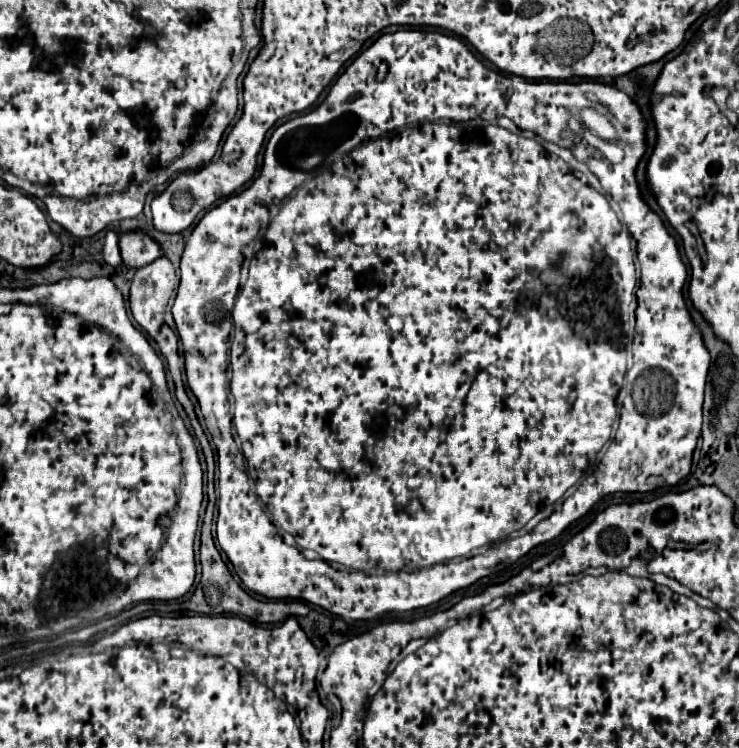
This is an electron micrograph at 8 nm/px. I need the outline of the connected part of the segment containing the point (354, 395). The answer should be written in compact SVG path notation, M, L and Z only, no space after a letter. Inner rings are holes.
M400 30L400 32L394 32L394 34L382 34L382 36L380 36L380 38L378 38L378 40L376 40L376 42L372 42L372 46L368 46L368 48L366 48L366 50L364 50L364 52L362 52L362 54L360 54L360 56L358 56L358 58L356 58L356 60L354 60L354 62L352 62L352 64L350 64L350 66L348 66L348 68L346 68L346 70L344 70L344 72L342 72L342 74L340 74L340 76L338 76L338 80L336 80L336 82L334 82L334 84L332 84L332 88L330 88L330 94L328 94L328 96L326 96L326 100L324 100L324 102L322 102L322 104L320 104L320 106L316 106L316 108L314 108L314 110L310 110L310 112L306 112L306 114L302 114L302 116L296 116L296 118L292 118L292 120L288 120L288 122L284 122L284 124L280 124L280 126L278 126L278 128L276 128L276 130L274 130L274 132L272 132L272 136L270 136L270 138L268 138L268 142L266 142L266 148L264 148L264 162L262 162L262 170L260 170L260 174L258 174L258 178L256 178L256 180L254 180L254 182L252 182L252 184L250 184L250 186L248 186L248 188L246 188L246 190L242 190L242 192L240 192L240 194L234 194L234 196L230 196L230 198L228 198L228 200L224 200L224 202L222 202L222 204L220 204L220 206L216 206L216 208L212 208L212 210L210 210L210 212L206 212L206 214L204 214L204 218L202 218L202 220L200 220L200 222L198 222L198 224L196 224L196 226L194 226L194 230L192 230L192 234L190 234L190 238L188 238L188 242L186 242L186 246L184 246L184 252L182 252L182 262L180 262L180 286L178 286L178 294L176 294L176 300L174 300L174 306L172 306L172 314L174 314L174 322L176 322L176 328L178 328L178 336L180 336L180 340L182 340L182 346L184 346L184 358L186 358L186 376L188 376L188 386L190 386L190 390L192 390L192 392L194 392L194 396L196 396L196 398L198 398L198 402L200 402L200 410L202 410L202 416L204 416L204 420L206 420L206 426L208 426L208 430L210 430L210 434L212 434L212 442L214 442L214 446L216 446L216 450L218 450L218 470L220 470L220 478L218 478L218 522L216 522L216 538L218 538L218 544L220 544L220 548L222 548L222 550L224 550L224 552L226 552L226 556L228 556L228 560L230 560L230 562L232 562L232 566L234 566L234 572L236 572L236 574L238 574L238 576L240 576L240 580L242 580L242 584L244 584L244 586L246 586L246 588L248 588L248 590L252 590L252 592L254 592L254 594L258 594L258 596L264 596L264 598L268 598L268 600L280 600L280 598L292 598L292 600L304 600L304 602L310 602L310 604L316 604L316 606L320 606L320 608L324 608L324 610L328 610L328 612L332 612L332 614L335 614L335 615L336 615L336 616L338 616L338 617L340 617L340 618L342 618L342 620L344 620L344 621L346 621L346 622L347 622L347 621L357 621L357 620L372 620L372 618L376 618L376 617L377 617L377 616L380 616L380 615L382 615L382 614L384 614L384 612L406 612L406 610L414 610L414 608L422 608L422 606L430 606L430 604L434 604L434 602L438 602L438 600L442 600L442 598L444 598L444 596L448 596L448 594L450 594L450 592L454 592L454 590L458 590L458 588L466 588L466 586L470 586L470 584L474 584L474 582L476 582L476 580L478 580L478 578L484 578L484 576L488 576L488 574L492 574L492 572L496 572L496 570L498 570L498 566L500 566L500 564L502 564L502 566L508 566L508 564L512 564L512 562L516 562L516 560L518 560L518 558L522 558L522 556L524 556L524 554L526 554L526 552L530 552L530 550L532 550L532 548L534 548L534 546L538 546L538 544L542 544L542 542L548 542L548 540L552 540L552 538L556 538L556 536L558 536L558 534L560 534L560 532L562 532L562 530L564 530L564 528L566 528L566 526L568 526L568 524L572 524L572 522L574 522L574 520L578 520L578 518L580 518L580 516L584 516L584 514L586 514L586 512L588 512L588 510L590 510L590 508L592 508L592 506L594 506L594 504L596 504L596 502L598 502L598 500L600 500L600 498L602 498L602 496L604 496L604 494L612 494L612 492L650 492L650 490L654 490L654 488L658 488L658 486L670 486L670 484L676 484L676 482L678 482L678 480L682 480L682 478L684 478L684 476L686 476L686 474L688 474L688 472L690 472L690 464L692 464L692 452L694 452L694 448L696 448L696 440L698 440L698 436L700 436L700 428L702 428L702 398L704 398L704 386L706 386L706 376L708 376L708 368L710 368L710 354L708 354L708 350L706 350L706 348L704 348L704 344L702 344L702 336L700 336L700 332L698 332L698 328L696 328L696 326L694 326L694 322L692 322L692 318L690 318L690 314L688 314L688 308L686 308L686 302L684 302L684 296L682 296L682 286L684 286L684 282L686 282L686 266L684 266L684 262L682 262L682 258L680 258L680 252L678 252L678 246L676 246L676 240L674 240L674 238L672 238L672 236L670 236L670 234L668 234L668 230L666 230L666 228L664 228L664 224L662 224L662 220L660 220L660 216L658 216L658 214L654 214L654 212L652 212L652 210L650 210L650 208L648 208L648 206L646 206L646 204L644 204L644 200L642 200L642 198L640 198L640 190L638 190L638 184L636 184L636 178L634 178L634 170L636 170L636 164L638 164L638 160L640 160L640 158L642 158L642 154L644 154L644 150L646 150L646 142L644 142L644 130L646 130L646 122L644 122L644 116L642 116L642 114L640 114L640 110L638 110L638 106L636 106L636 104L634 104L634 102L632 102L632 100L630 100L630 98L628 98L628 96L626 96L626 94L624 94L624 92L618 92L618 90L616 90L616 88L614 88L614 86L608 86L608 84L600 84L600 82L574 82L574 84L572 84L572 82L530 82L530 80L526 80L526 78L518 78L518 76L512 76L512 74L502 74L502 72L496 72L496 70L490 70L490 68L488 68L488 66L484 66L484 64L482 64L482 62L480 62L480 60L478 60L478 58L476 58L476 56L474 56L474 54L472 54L472 52L470 52L470 50L468 50L468 46L466 46L466 44L464 44L464 42L462 42L462 40L458 40L458 38L452 38L452 36L446 36L446 34L440 34L440 32L426 32L426 30ZM584 108L594 108L594 110L596 110L596 112L600 112L600 114L604 114L604 116L606 116L606 118L608 118L608 120L610 120L610 122L612 122L612 126L614 126L614 128L616 128L616 132L618 132L618 140L616 140L616 144L618 144L618 146L620 146L620 148L622 148L622 150L624 150L624 160L622 160L622 162L620 162L620 164L612 164L612 162L610 162L610 160L608 160L608 158L606 158L606 156L604 156L604 154L602 154L602 152L599 152L599 150L598 150L598 149L597 149L597 148L596 148L596 147L595 147L595 146L590 146L590 144L588 144L588 142L586 142L586 138L584 138L584 137L583 137L583 138L582 138L582 139L573 139L573 140L572 140L572 141L571 141L571 140L566 140L566 138L562 138L562 132L566 132L566 130L570 130L570 128L568 128L568 120L570 120L570 118L578 118L578 116L580 116L580 112L582 112L582 110L584 110ZM324 124L332 124L332 128L336 128L336 144L340 144L340 152L344 152L344 156L340 156L340 160L336 160L336 162L334 162L334 164L332 164L332 166L330 166L330 168L326 168L326 170L322 170L322 172L324 172L324 174L320 174L320 176L308 176L308 172L292 172L292 168L288 168L288 164L284 164L284 160L280 160L280 140L284 140L284 136L288 136L288 132L296 132L296 128L324 128ZM304 176L308 176L308 180L310 180L310 182L308 182L308 184L306 184L306 186L304 186ZM604 192L606 192L606 194L608 194L608 196L610 196L610 198L612 198L612 202L609 202L609 201L608 201L608 200L606 200L606 198L604 198ZM232 316L234 316L234 330L236 330L236 336L234 336L234 342L232 342L232 348L230 348L230 366L232 366L232 394L234 394L234 400L236 400L236 408L234 408L234 416L236 416L236 424L234 424L234 426L236 426L236 432L238 432L238 436L240 436L240 442L242 442L242 452L244 452L244 456L246 456L246 462L248 462L248 474L250 474L250 478L252 478L252 480L254 480L254 484L274 484L274 488L272 488L272 486L268 486L268 488L260 488L260 494L258 494L258 492L254 492L254 490L252 490L252 488L250 488L250 484L248 484L248 474L247 474L247 472L246 472L246 467L245 467L245 466L244 466L244 465L245 465L245 458L244 458L244 456L243 456L243 454L242 454L242 452L240 452L240 450L238 450L238 448L236 448L236 444L234 444L234 438L232 438L232 432L230 432L230 421L231 421L231 426L232 426L232 414L231 414L231 411L230 411L230 406L229 406L229 402L228 402L228 396L229 396L229 394L230 394L230 382L228 382L228 378L226 378L226 368L228 368L228 336L230 336L230 330L232 330ZM627 395L628 395L628 398L630 398L630 404L623 404L623 401L624 401L624 399L625 399L625 397L626 397L626 396L627 396ZM610 434L612 434L612 435L611 435L611 436L613 436L613 435L614 435L614 440L612 440L612 442L610 442L610 446L608 446L608 450L606 450L606 454L604 454L604 456L602 456L602 460L600 460L600 462L598 462L598 466L596 466L596 470L595 470L595 469L594 469L594 466L595 466L595 464L594 464L594 458L596 458L596 454L598 454L598 452L600 452L600 450L602 450L602 446L604 446L604 444L607 444L607 443L606 443L606 440L608 440L608 438L610 438ZM556 500L560 500L560 501L559 501L559 503L561 503L561 502L562 502L562 504L558 504L558 506L556 506L556 508L554 508L554 512L552 512L552 514L550 514L550 516L548 516L548 518L546 518L546 520L542 520L542 522L540 522L540 524L536 524L536 528L534 528L534 530L530 530L530 532L528 532L528 534L524 534L524 536L520 536L520 538L514 538L514 540L506 540L506 536L508 536L508 534L510 534L510 532L516 532L516 530L520 530L520 528L522 528L522 526L524 526L524 524L526 524L526 522L528 522L528 520L530 520L530 518L534 518L534 516L536 516L536 514L538 514L538 512L540 512L540 510L542 510L542 508L544 508L544 506L548 506L548 504L554 504L554 502L556 502ZM276 526L280 526L280 528L282 528L282 530L284 530L284 532L288 532L288 534L292 534L292 536L294 536L294 540L296 540L296 544L298 544L298 546L300 546L300 548L310 548L310 550L314 550L314 552L318 552L318 556L320 556L320 558L322 558L322 560L306 560L306 558L304 558L304 556L302 556L302 552L300 552L300 548L290 548L290 546L286 546L286 544L284 544L284 542L282 542L282 536L280 536L280 534L278 534L278 528L276 528ZM376 568L380 568L380 570L382 570L382 572L384 572L384 574L370 574L370 572L368 572L368 570L376 570Z

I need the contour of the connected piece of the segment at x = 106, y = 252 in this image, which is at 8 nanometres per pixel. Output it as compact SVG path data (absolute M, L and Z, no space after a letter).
M108 230L106 234L106 242L104 242L104 250L102 250L104 262L110 266L120 266L122 258L120 258L120 250L118 250L118 234Z

